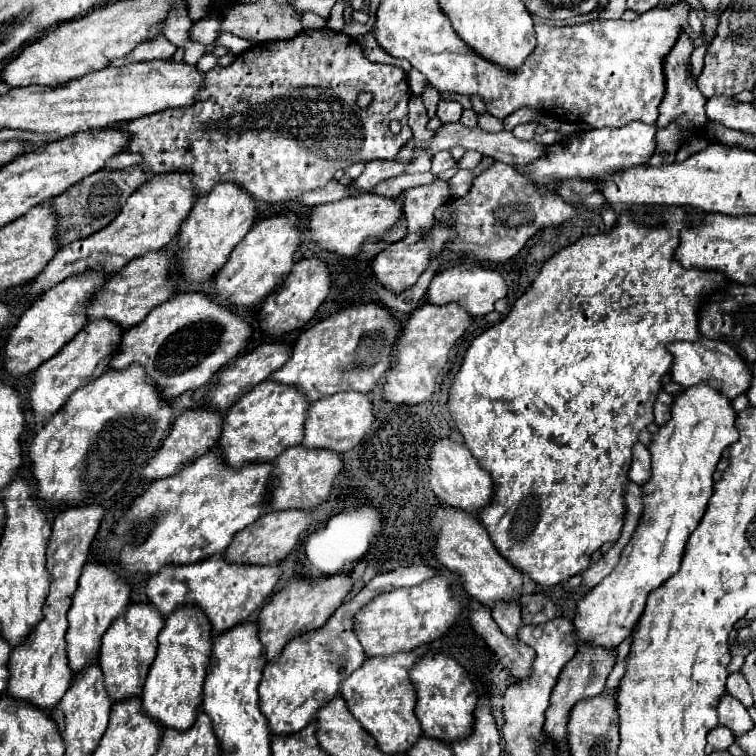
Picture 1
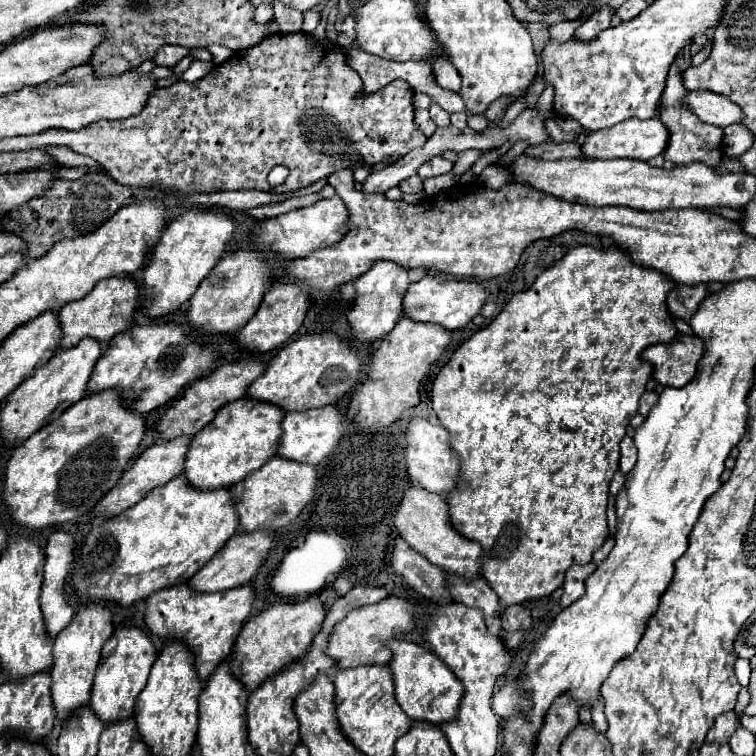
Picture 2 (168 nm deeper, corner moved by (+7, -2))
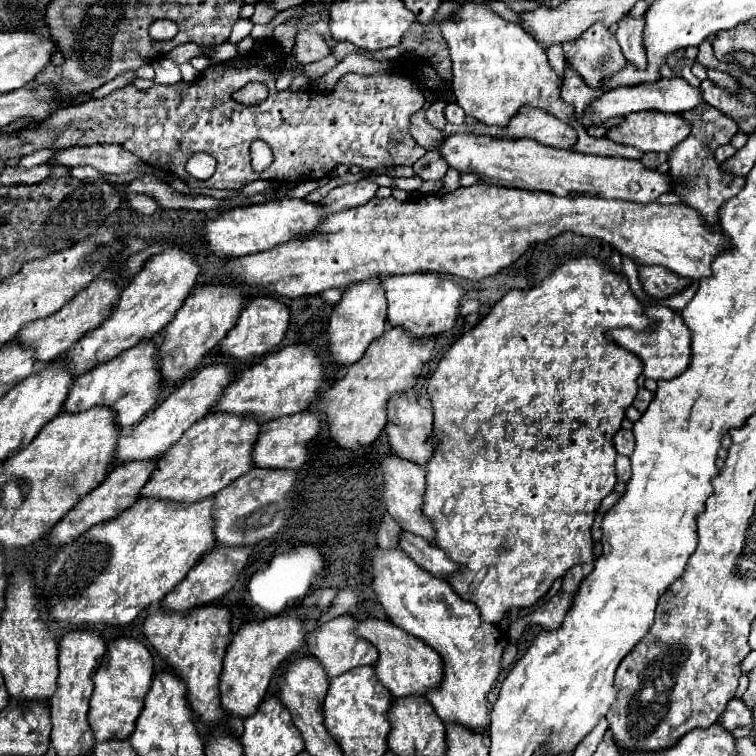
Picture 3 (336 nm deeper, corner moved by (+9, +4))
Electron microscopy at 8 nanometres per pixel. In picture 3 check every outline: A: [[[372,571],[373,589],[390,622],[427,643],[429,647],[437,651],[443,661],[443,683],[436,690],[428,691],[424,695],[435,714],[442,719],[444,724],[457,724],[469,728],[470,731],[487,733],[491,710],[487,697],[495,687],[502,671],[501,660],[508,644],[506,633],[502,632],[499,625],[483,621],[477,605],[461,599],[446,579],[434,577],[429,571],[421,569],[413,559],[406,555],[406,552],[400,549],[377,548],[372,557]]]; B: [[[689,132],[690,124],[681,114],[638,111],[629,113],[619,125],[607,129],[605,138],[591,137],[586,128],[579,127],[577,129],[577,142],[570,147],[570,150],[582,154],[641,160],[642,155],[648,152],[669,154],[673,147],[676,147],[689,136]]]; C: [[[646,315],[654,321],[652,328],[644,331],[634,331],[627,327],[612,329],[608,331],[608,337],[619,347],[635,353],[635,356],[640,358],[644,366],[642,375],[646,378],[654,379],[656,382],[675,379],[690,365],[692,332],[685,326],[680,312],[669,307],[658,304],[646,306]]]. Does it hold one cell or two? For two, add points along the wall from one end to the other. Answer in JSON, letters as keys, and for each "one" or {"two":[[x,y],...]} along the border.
{"A":"one","B":{"two":[[605,138],[608,137],[619,144],[633,146],[643,153]]},"C":"one"}

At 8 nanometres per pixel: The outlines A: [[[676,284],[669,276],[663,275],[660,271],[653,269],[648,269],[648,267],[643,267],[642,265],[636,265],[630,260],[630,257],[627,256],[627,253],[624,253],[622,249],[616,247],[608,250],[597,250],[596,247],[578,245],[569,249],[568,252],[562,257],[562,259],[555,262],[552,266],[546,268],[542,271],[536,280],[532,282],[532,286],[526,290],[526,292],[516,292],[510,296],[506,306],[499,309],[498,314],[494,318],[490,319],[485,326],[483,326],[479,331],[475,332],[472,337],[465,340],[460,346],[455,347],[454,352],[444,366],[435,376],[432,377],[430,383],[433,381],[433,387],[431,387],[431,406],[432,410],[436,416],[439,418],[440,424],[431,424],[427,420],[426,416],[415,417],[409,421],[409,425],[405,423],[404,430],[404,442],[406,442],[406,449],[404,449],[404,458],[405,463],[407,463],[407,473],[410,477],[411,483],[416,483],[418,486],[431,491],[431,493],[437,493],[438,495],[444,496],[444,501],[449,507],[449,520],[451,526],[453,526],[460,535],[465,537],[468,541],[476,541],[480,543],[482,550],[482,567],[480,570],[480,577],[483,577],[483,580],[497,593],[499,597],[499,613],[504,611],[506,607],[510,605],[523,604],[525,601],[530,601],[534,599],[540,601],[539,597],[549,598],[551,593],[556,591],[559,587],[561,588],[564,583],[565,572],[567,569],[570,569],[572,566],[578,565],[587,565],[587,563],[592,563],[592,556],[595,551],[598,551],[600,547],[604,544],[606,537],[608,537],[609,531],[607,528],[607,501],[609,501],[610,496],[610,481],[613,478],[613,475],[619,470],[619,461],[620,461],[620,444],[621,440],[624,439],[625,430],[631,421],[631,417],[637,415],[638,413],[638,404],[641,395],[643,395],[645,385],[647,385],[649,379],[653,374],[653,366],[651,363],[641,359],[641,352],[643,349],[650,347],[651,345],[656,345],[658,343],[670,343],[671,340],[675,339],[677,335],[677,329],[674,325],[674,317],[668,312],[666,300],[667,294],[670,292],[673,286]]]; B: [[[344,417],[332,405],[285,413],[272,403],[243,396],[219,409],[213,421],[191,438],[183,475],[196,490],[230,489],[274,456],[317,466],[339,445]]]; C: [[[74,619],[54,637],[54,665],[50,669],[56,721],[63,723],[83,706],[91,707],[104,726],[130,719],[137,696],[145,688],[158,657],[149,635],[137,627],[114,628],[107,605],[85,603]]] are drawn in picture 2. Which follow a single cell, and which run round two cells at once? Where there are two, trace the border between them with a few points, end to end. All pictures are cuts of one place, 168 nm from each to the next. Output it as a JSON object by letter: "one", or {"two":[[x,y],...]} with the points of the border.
{"A":{"two":[[440,424],[448,433],[448,445],[457,457],[456,481],[443,495]]},"B":{"two":[[286,413],[280,423],[281,435],[278,440],[276,455]]},"C":{"two":[[114,628],[111,636],[101,649],[100,660],[92,680],[88,706]]}}

